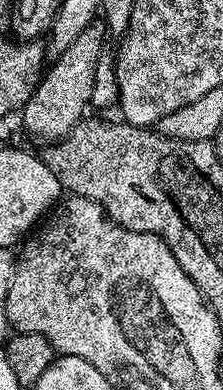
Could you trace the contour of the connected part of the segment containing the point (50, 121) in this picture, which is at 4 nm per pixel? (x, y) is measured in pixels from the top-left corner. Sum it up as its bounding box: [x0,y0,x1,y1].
[21,18,108,142]

